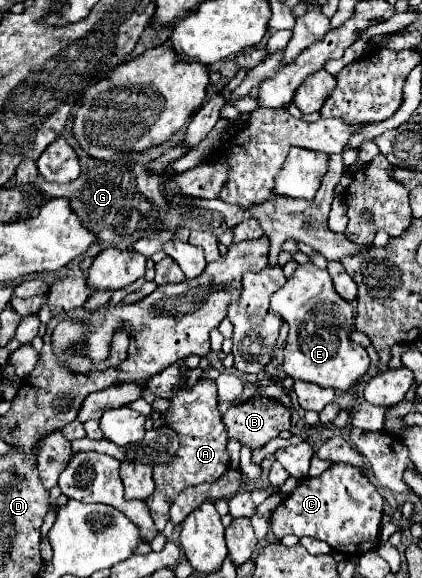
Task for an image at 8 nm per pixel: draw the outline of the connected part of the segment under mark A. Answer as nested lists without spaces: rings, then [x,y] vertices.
[[[198,381],[190,389],[180,389],[170,403],[170,409],[164,413],[168,427],[172,427],[178,437],[180,437],[180,449],[176,457],[170,463],[154,467],[154,481],[156,481],[156,491],[146,499],[150,507],[152,521],[156,523],[156,529],[162,531],[166,521],[168,521],[168,511],[180,495],[190,485],[198,483],[212,483],[220,475],[228,471],[230,457],[226,451],[228,435],[226,427],[222,423],[222,417],[218,413],[218,397],[216,397],[216,381]]]

